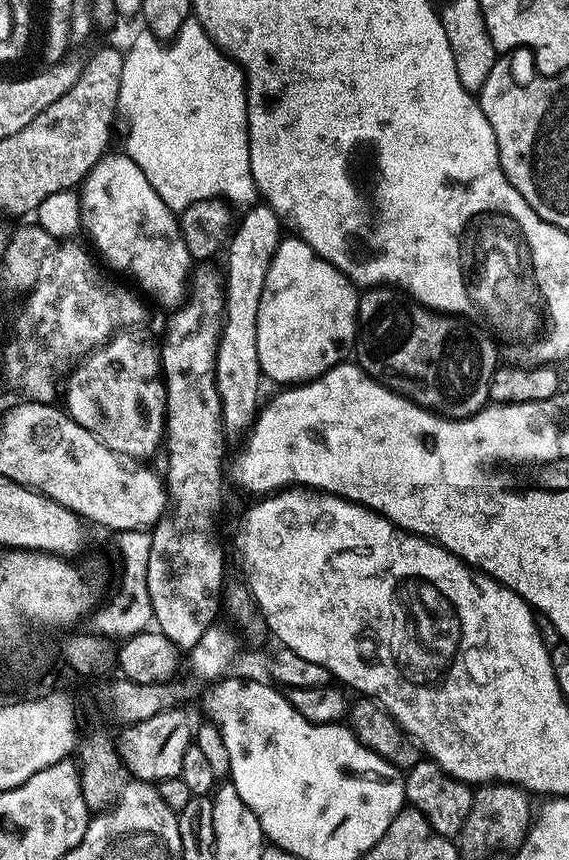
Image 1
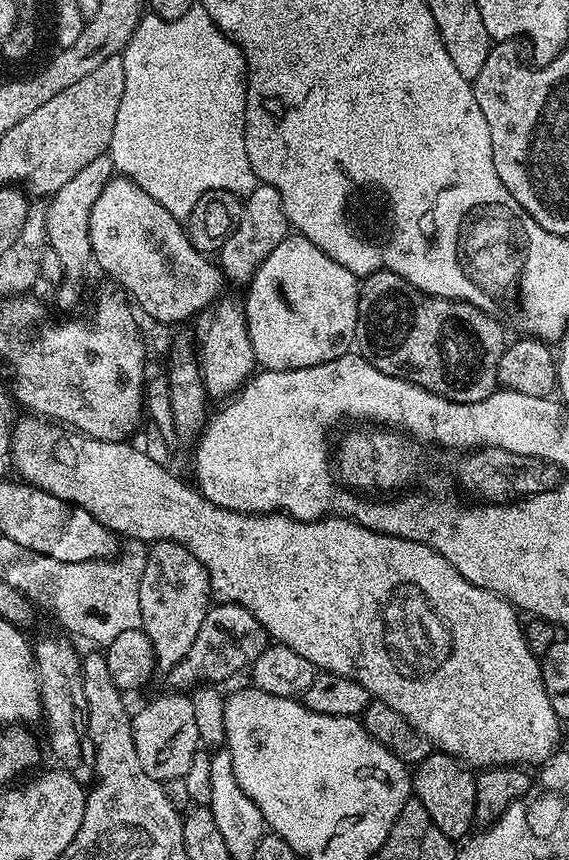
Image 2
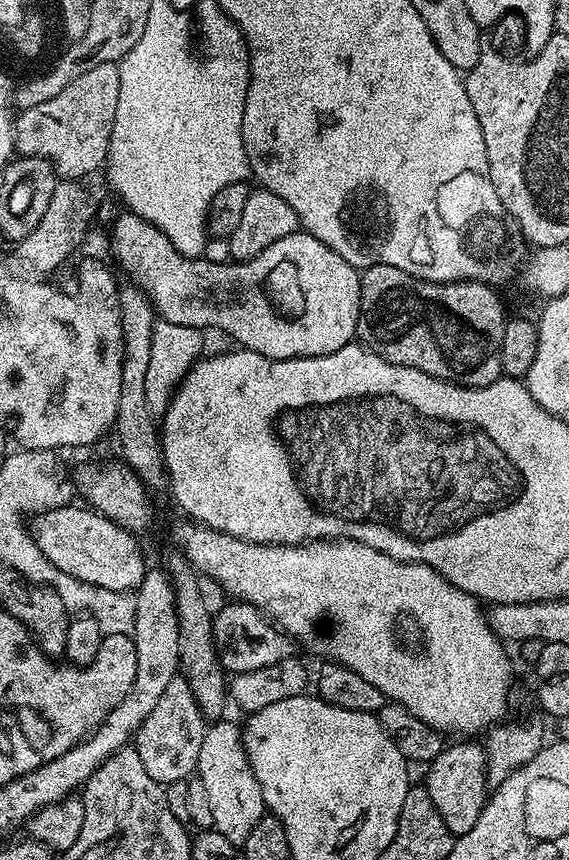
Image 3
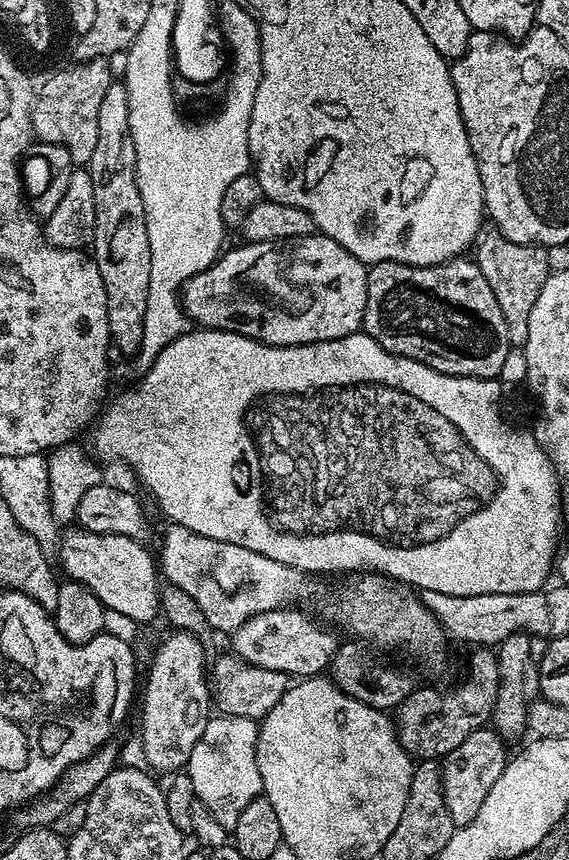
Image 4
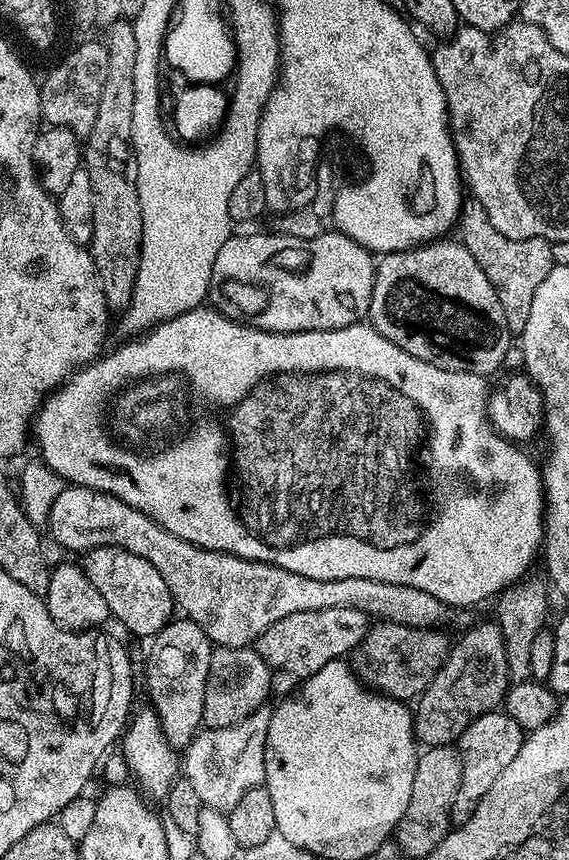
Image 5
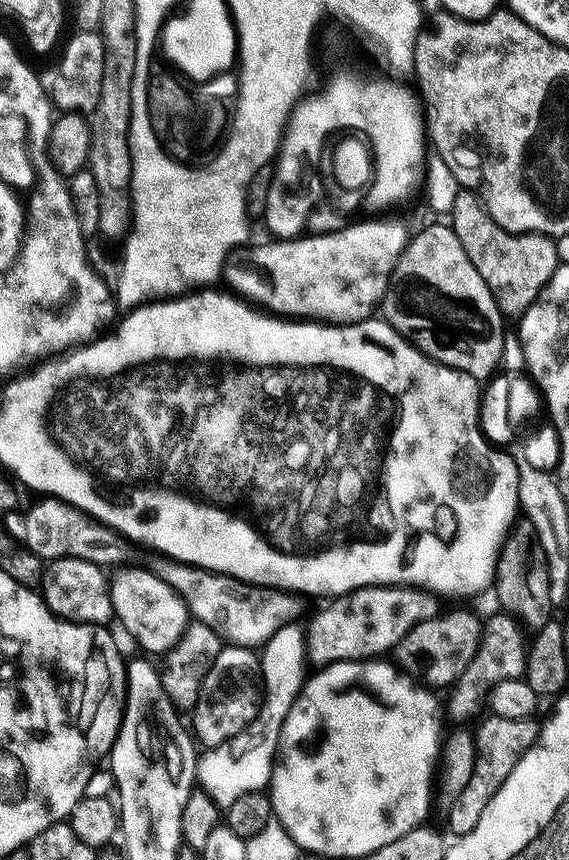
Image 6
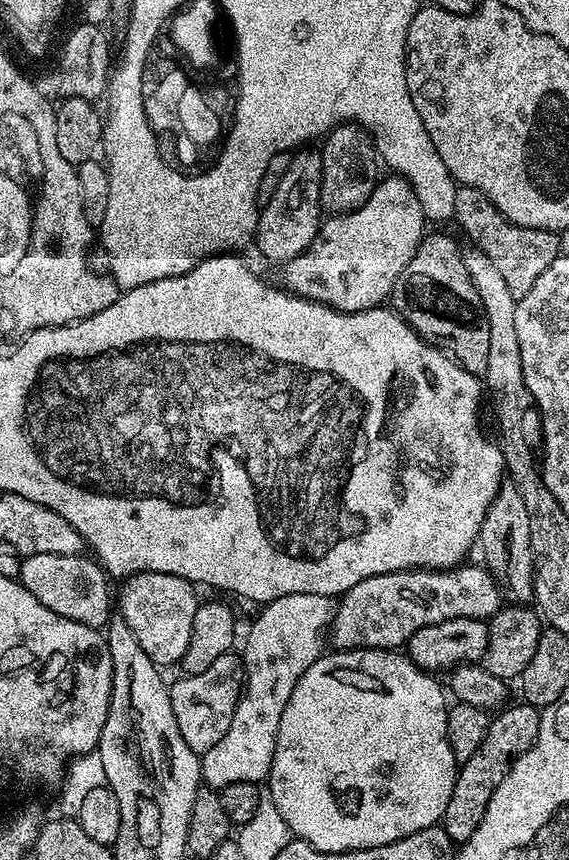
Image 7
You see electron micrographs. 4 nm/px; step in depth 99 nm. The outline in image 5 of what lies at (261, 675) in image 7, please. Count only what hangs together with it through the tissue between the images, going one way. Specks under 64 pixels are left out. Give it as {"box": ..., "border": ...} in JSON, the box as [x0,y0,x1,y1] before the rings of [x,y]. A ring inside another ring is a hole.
{"box":[182,706,272,814],"border":[[[265,706],[229,728],[201,731],[188,745],[182,756],[182,776],[194,786],[205,808],[226,814],[238,806],[246,790],[263,785],[264,747],[271,717],[272,708]]]}

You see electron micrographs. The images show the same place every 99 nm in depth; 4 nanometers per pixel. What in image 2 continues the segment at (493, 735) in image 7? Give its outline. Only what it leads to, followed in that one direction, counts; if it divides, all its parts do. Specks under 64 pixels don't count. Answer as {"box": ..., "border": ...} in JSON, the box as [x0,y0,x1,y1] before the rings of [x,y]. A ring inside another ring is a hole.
{"box":[411,750,476,842],"border":[[[434,750],[421,762],[415,765],[411,773],[414,798],[426,806],[426,814],[434,818],[434,826],[446,834],[446,838],[459,842],[471,828],[476,819],[476,776],[471,767],[465,766],[456,757],[447,752]]]}

